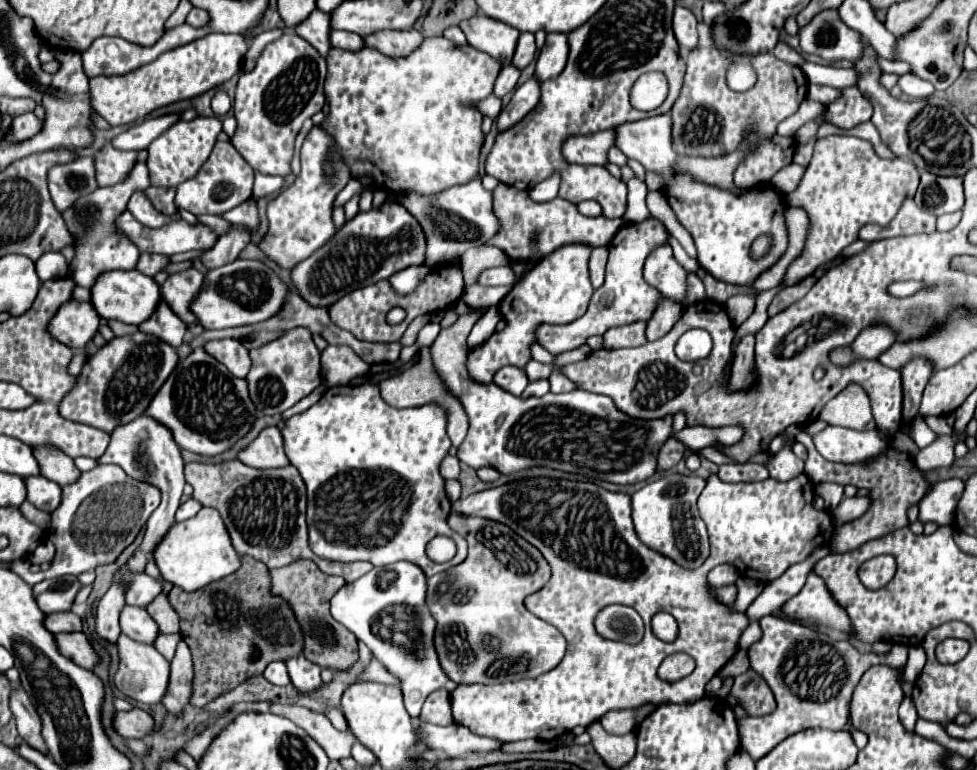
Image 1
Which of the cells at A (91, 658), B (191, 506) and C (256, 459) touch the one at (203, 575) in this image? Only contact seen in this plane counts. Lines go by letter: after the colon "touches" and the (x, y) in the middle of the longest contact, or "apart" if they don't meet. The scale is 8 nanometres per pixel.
A: apart
B: touches (190, 517)
C: apart

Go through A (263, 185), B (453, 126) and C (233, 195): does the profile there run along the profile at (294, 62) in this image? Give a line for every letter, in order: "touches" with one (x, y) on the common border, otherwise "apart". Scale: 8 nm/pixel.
A: touches (269, 174)
B: touches (324, 81)
C: touches (242, 156)

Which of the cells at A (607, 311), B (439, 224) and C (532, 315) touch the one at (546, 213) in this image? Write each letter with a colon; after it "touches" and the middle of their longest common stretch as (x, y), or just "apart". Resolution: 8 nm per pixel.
A: touches (615, 234)
B: touches (497, 218)
C: touches (564, 245)

